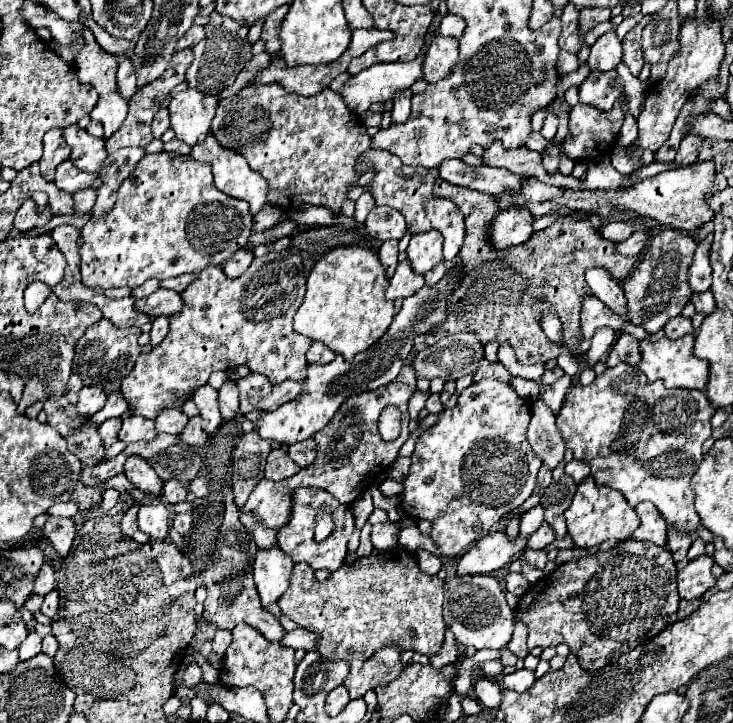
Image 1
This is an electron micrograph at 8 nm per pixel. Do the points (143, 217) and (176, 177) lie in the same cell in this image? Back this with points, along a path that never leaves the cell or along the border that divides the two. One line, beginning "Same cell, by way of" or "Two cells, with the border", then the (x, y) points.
Same cell, by way of (158, 198)

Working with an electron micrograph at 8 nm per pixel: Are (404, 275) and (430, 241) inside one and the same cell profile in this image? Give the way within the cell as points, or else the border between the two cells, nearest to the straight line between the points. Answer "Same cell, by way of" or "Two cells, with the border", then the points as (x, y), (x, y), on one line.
Two cells, with the border (407, 260), (410, 261), (412, 269), (416, 273), (424, 275)

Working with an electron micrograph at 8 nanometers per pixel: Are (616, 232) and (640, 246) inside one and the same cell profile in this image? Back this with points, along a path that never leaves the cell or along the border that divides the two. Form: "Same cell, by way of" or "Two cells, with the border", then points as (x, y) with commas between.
Two cells, with the border (617, 244), (621, 243), (622, 241), (625, 241), (626, 239), (629, 239), (632, 236), (632, 233), (634, 233), (634, 231), (637, 228)

